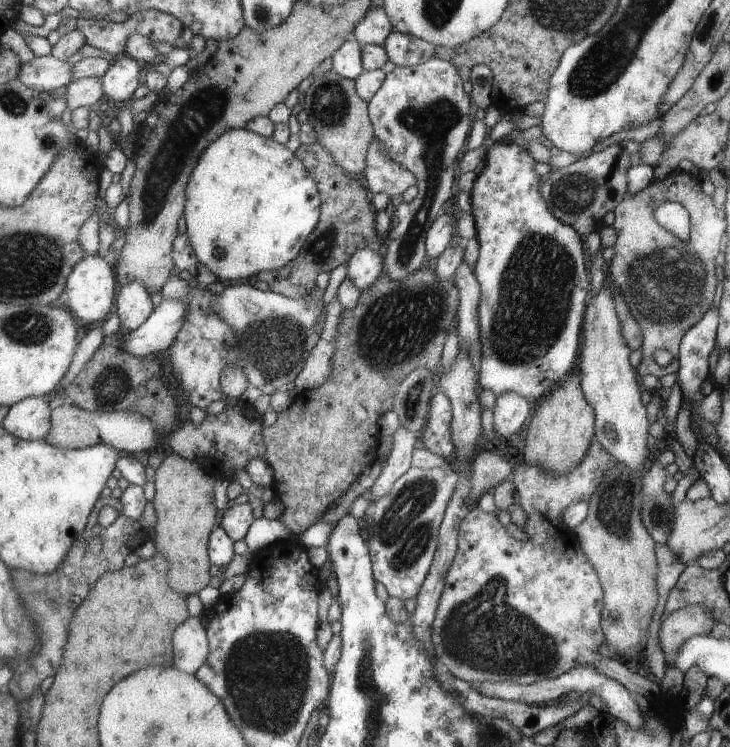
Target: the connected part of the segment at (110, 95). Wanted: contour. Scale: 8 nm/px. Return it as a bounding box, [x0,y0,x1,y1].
[100,53,142,103]

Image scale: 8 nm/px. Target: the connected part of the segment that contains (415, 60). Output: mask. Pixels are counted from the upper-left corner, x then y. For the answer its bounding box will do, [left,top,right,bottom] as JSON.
[384,31,434,67]

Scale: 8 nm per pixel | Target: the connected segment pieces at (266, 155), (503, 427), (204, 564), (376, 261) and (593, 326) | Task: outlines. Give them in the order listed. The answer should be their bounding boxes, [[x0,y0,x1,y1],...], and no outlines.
[[184,128,319,284],[492,391,531,436],[152,452,215,595],[346,249,384,290],[578,280,647,473]]

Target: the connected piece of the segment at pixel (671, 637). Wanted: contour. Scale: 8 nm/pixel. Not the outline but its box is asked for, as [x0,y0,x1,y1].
[657,605,713,668]

